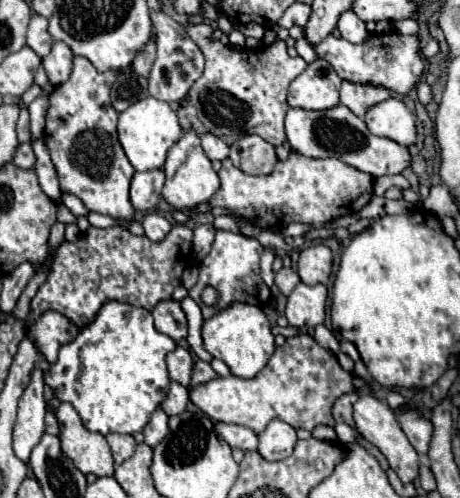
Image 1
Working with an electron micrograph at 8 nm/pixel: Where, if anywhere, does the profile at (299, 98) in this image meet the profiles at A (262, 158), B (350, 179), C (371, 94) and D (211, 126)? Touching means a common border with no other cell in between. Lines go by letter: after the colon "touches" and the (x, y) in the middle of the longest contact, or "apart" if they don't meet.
A: apart
B: apart
C: touches (339, 91)
D: touches (291, 83)

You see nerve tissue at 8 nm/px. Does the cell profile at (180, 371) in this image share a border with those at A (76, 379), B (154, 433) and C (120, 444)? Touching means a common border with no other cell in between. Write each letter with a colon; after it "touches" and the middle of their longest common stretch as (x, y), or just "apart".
A: touches (166, 364)
B: apart
C: apart

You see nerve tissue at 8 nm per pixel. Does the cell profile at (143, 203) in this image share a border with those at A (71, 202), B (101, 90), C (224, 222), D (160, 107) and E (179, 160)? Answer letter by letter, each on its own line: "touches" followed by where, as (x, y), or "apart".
A: apart
B: touches (129, 195)
C: apart
D: touches (149, 170)
E: touches (163, 184)

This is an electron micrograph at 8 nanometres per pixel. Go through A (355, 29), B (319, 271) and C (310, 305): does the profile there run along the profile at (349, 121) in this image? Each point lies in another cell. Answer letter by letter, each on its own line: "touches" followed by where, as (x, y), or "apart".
A: apart
B: apart
C: apart

